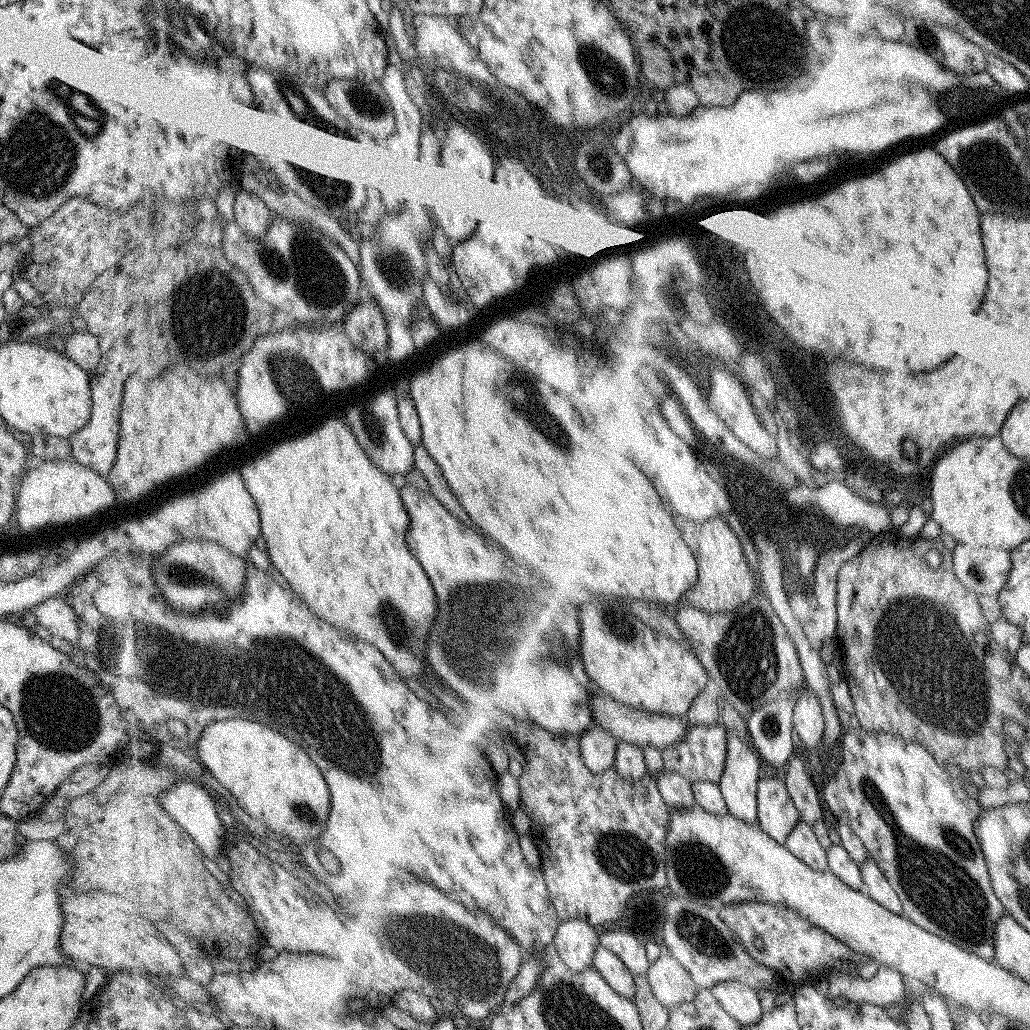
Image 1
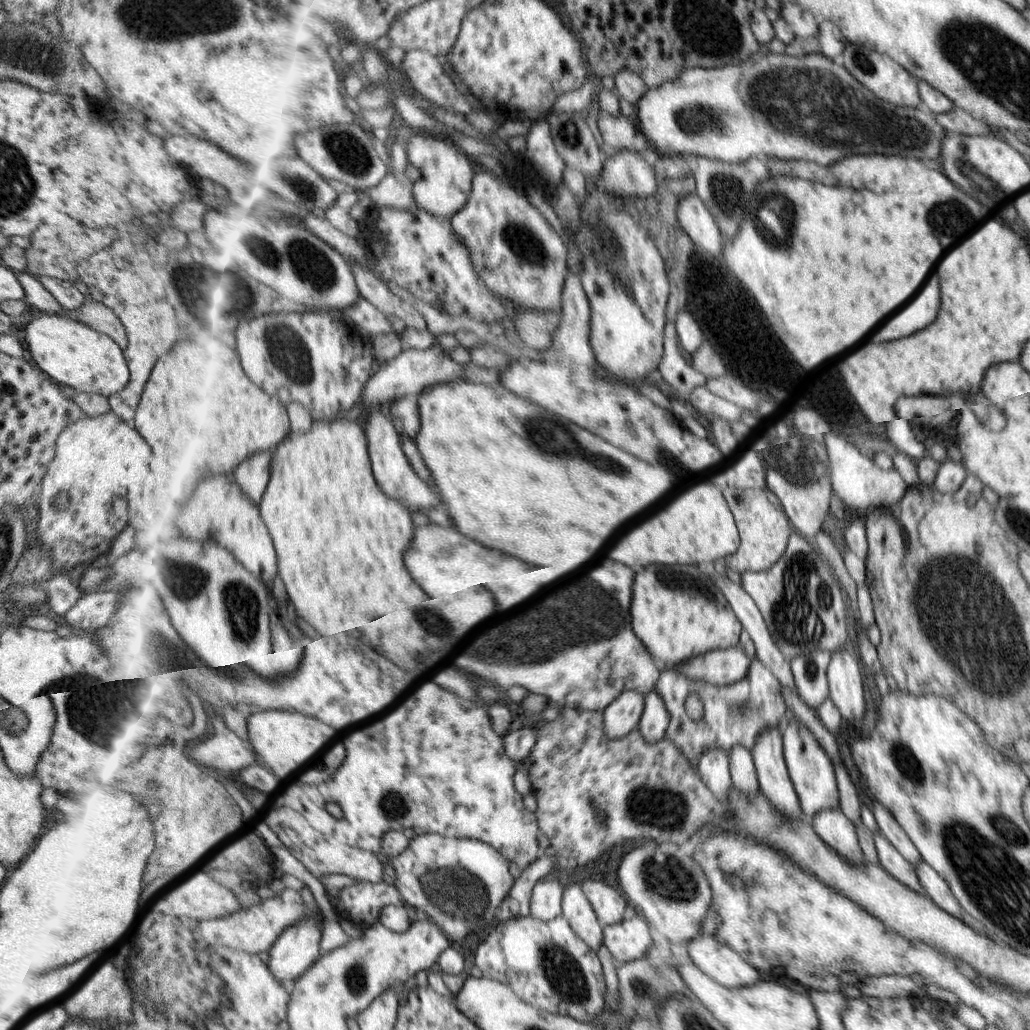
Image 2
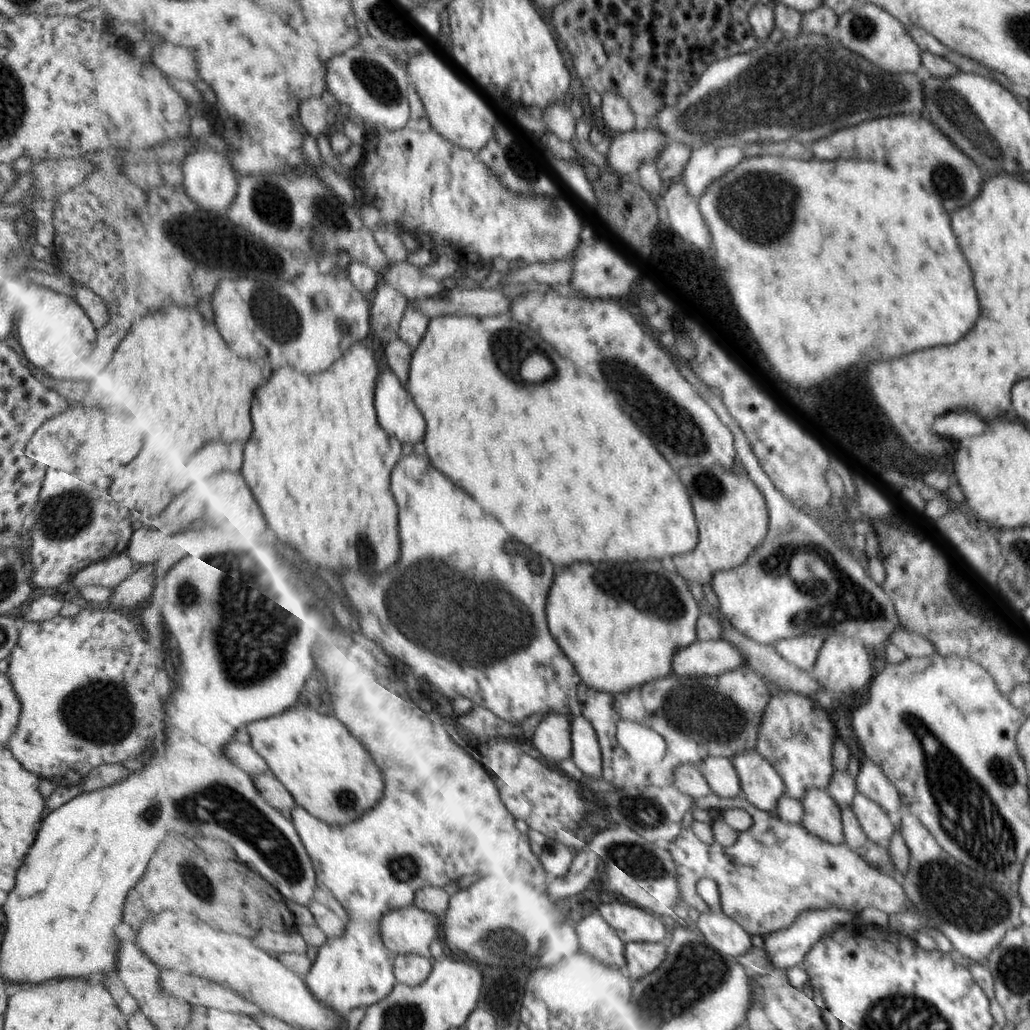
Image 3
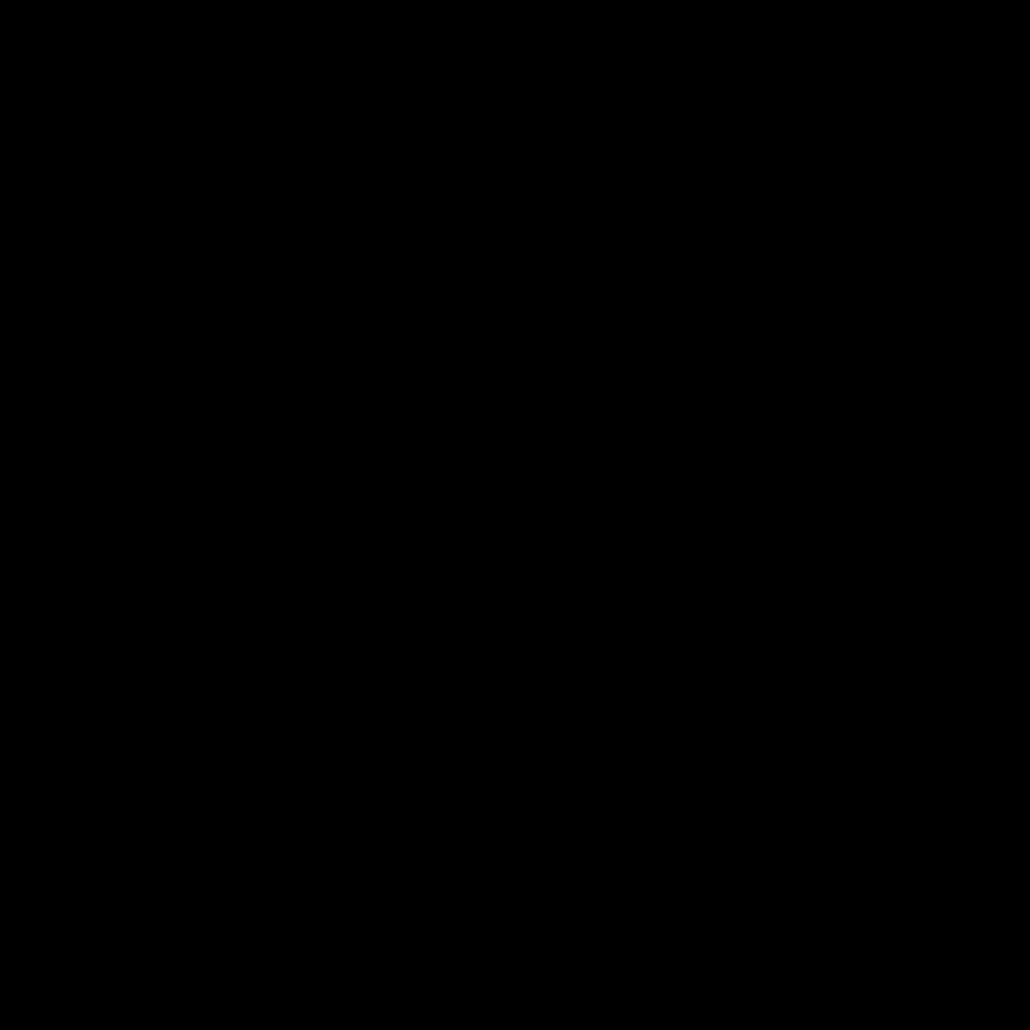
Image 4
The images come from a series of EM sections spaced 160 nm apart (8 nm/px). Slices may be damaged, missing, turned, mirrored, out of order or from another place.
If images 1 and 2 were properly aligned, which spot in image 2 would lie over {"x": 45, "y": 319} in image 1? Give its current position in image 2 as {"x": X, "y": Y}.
{"x": 59, "y": 297}

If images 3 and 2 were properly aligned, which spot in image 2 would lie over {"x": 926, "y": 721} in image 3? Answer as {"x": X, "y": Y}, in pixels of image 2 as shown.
{"x": 927, "y": 772}

